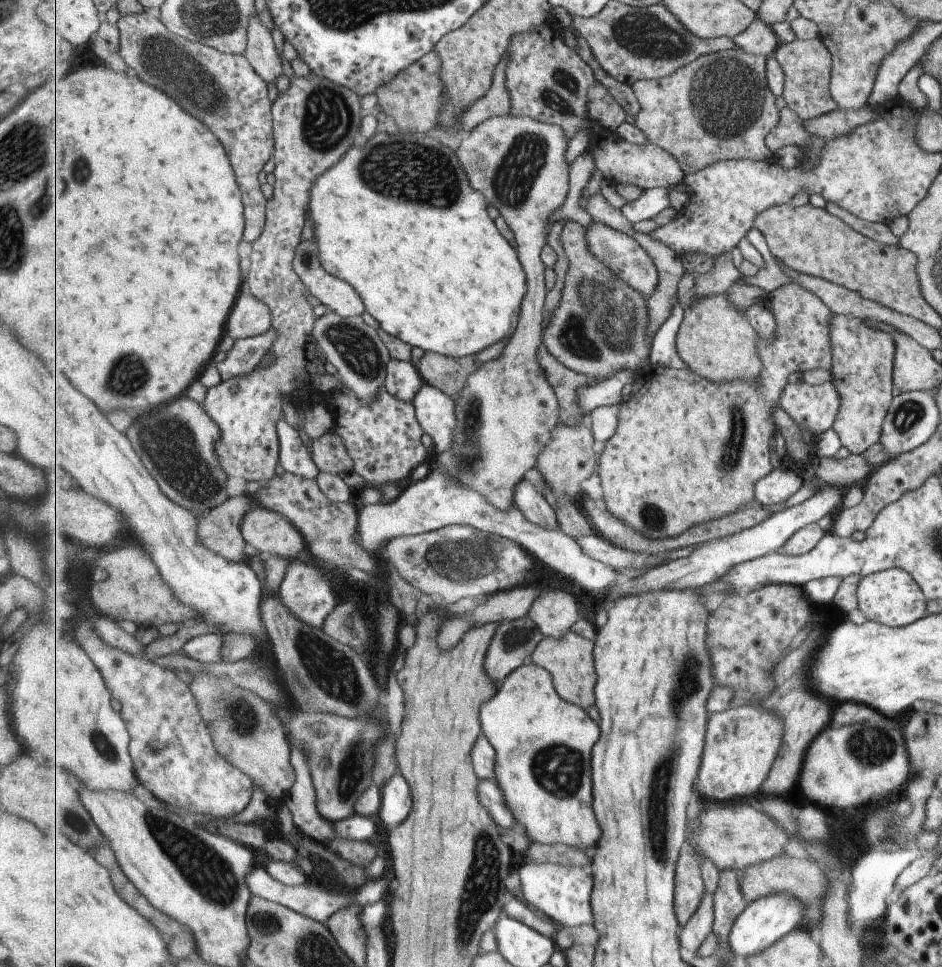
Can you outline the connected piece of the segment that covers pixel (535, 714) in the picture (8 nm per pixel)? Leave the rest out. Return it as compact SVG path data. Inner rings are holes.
M533 661L525 663L500 682L495 696L481 710L481 724L497 750L496 772L499 788L505 790L506 804L516 822L524 826L535 843L567 845L589 850L601 838L601 828L593 810L591 754L601 736L599 724L580 706L565 700L554 685L552 674Z

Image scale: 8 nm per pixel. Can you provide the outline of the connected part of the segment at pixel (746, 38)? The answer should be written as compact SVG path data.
M761 18L752 22L752 25L744 33L736 36L734 39L738 44L738 48L742 51L766 57L775 54L781 45L775 32L771 30L771 25L768 25Z

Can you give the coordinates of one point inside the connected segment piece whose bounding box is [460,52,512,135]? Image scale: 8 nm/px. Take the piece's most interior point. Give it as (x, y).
(498, 101)

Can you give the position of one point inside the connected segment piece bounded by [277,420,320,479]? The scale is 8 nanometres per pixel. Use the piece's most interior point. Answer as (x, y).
(295, 458)

